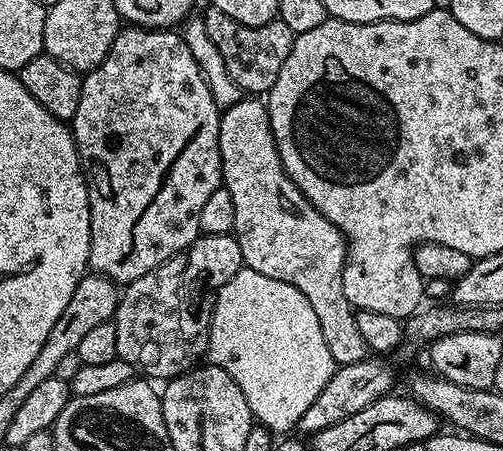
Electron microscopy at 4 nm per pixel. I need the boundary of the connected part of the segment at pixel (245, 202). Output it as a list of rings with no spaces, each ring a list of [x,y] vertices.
[[[246,95],[236,104],[225,106],[218,118],[218,142],[222,160],[222,185],[228,195],[232,195],[232,203],[236,207],[236,223],[232,235],[240,243],[243,266],[252,271],[260,271],[260,275],[268,275],[268,279],[292,283],[292,287],[296,287],[296,291],[300,291],[300,295],[312,303],[312,311],[316,311],[316,319],[320,319],[335,366],[360,363],[365,357],[371,356],[369,347],[364,343],[364,335],[360,335],[360,327],[356,327],[356,310],[344,295],[342,276],[346,262],[346,239],[332,222],[324,219],[324,215],[312,207],[300,187],[296,187],[294,180],[284,171],[276,139],[272,135],[272,123],[265,100]]]

